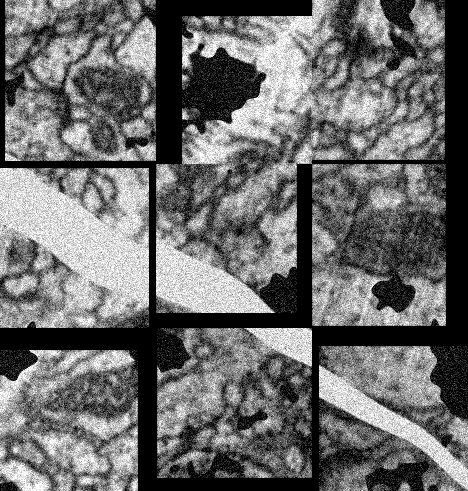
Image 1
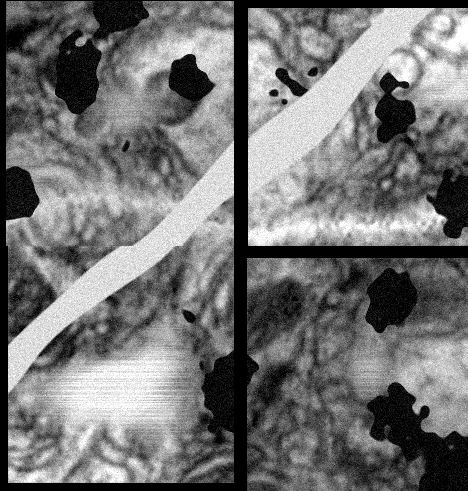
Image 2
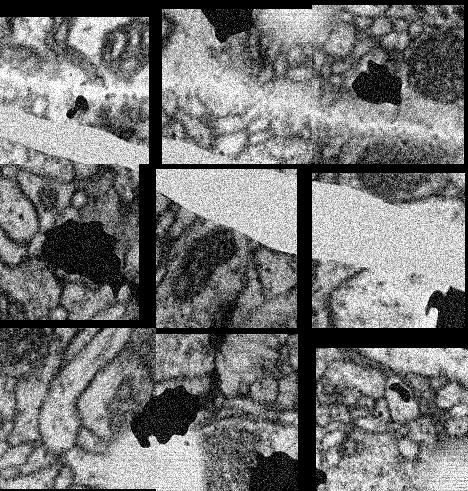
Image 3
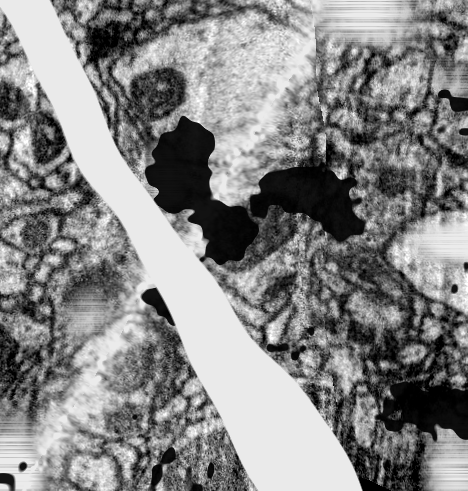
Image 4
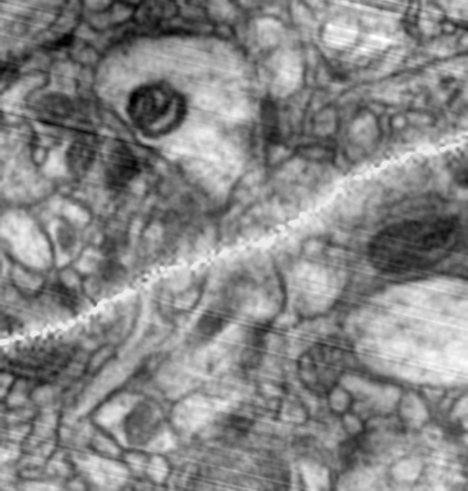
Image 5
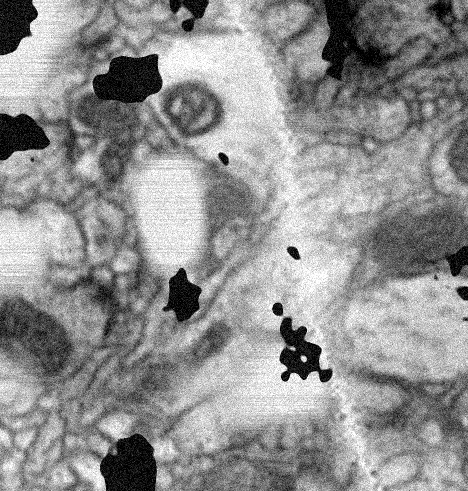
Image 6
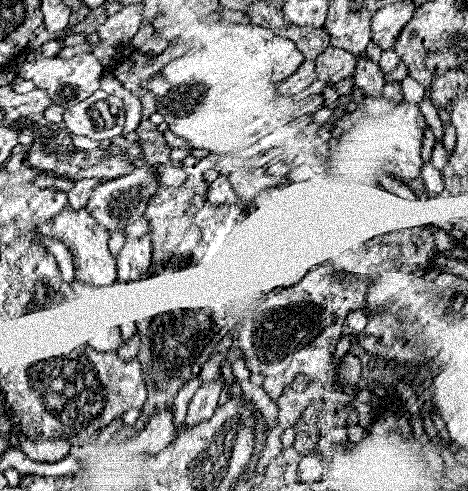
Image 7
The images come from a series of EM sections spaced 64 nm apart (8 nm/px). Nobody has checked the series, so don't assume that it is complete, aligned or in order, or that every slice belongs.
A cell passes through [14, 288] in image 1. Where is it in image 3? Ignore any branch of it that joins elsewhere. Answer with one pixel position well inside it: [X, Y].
[13, 254]

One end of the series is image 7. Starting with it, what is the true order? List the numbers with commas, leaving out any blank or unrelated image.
7, 4, 2, 3, 5, 6, 1

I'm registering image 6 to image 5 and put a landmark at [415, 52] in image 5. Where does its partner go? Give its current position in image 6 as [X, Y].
[447, 40]

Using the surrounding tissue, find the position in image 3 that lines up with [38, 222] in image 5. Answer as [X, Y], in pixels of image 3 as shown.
[20, 183]

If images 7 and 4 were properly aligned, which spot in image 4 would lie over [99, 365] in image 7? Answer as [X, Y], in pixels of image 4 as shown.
[8, 328]

